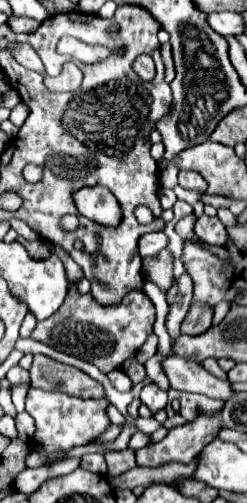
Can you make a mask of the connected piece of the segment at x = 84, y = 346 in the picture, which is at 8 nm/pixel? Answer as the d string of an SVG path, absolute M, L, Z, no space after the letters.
M70 290L60 310L54 312L48 320L36 324L32 338L56 350L70 352L72 356L82 358L98 366L104 374L108 374L122 366L126 358L140 350L140 346L152 334L154 318L156 318L154 304L144 292L130 292L120 306L102 306L90 294L82 296L76 290Z

